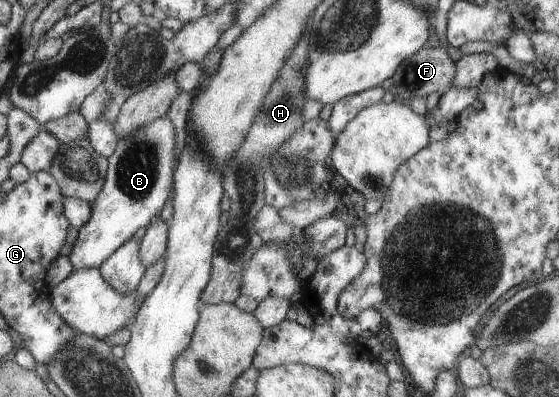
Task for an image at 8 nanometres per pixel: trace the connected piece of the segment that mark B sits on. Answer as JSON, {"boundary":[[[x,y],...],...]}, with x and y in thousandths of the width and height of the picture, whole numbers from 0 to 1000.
{"boundary":[[[297,290],[208,355],[204,383],[190,398],[191,426],[179,484],[161,511],[159,549],[138,577],[122,642],[129,683],[174,678],[247,574],[258,574],[272,544],[286,534],[304,489],[311,380],[317,378],[313,363],[311,317]]]}

